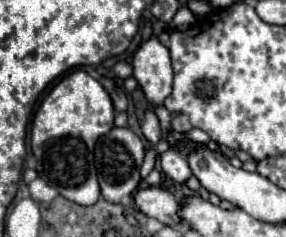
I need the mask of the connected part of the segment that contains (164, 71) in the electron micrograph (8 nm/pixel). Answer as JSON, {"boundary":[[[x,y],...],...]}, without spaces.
{"boundary":[[[156,37],[142,43],[136,51],[132,59],[132,75],[152,107],[162,105],[172,93],[170,53]]]}

